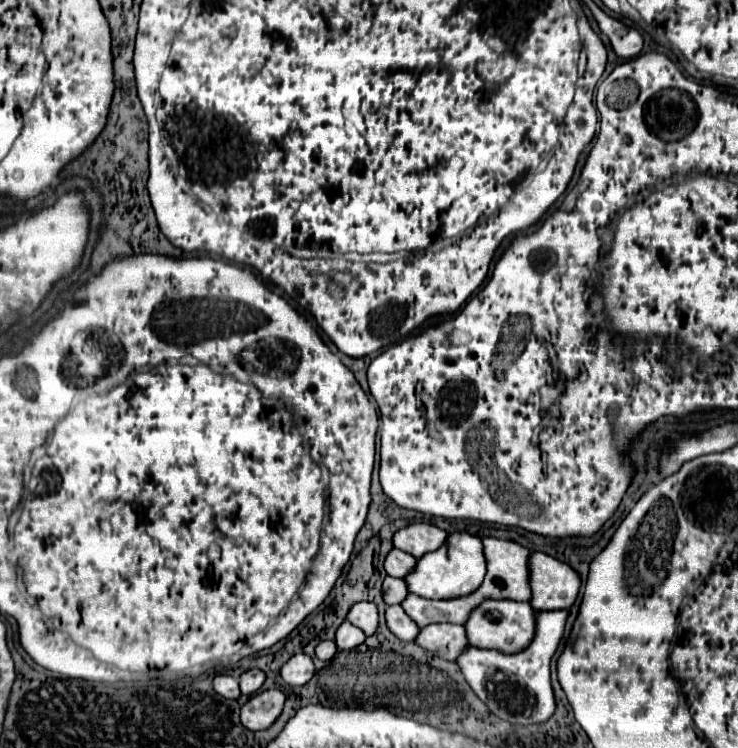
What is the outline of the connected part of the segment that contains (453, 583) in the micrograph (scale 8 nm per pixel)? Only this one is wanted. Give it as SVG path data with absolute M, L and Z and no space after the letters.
M469 533L449 535L441 549L421 557L415 571L405 577L409 591L425 599L457 599L457 595L471 595L481 585L481 579L485 579L483 543L479 537Z

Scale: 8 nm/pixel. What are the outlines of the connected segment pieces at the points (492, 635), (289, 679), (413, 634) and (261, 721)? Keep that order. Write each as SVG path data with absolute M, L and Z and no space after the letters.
M487 599L479 605L479 609L475 609L469 617L469 621L465 623L467 629L467 637L469 643L473 647L481 647L481 649L495 649L507 655L515 655L517 651L523 651L535 635L535 611L529 603L515 603L509 599L501 599L501 601L493 601Z
M293 655L283 667L281 677L287 685L305 685L315 675L315 663L309 655Z
M391 605L385 611L387 617L387 627L391 629L391 633L395 633L399 639L403 641L415 641L419 635L419 627L417 623L413 623L413 619L407 617L407 613L403 611L401 605Z
M267 689L263 693L257 693L241 707L241 723L249 731L267 729L281 715L283 703L285 693L281 689Z

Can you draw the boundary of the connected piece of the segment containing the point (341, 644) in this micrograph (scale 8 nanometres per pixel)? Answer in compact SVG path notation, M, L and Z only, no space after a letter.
M345 621L339 629L337 629L337 635L335 635L335 643L337 643L337 647L339 649L355 649L357 645L361 645L365 641L365 633L359 629L359 627L355 627L355 625L351 625L349 621Z

